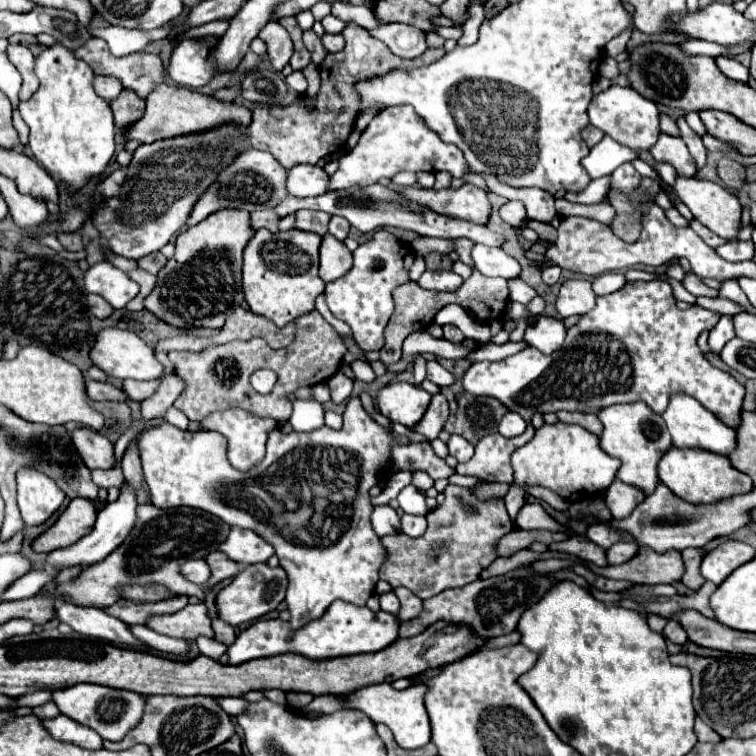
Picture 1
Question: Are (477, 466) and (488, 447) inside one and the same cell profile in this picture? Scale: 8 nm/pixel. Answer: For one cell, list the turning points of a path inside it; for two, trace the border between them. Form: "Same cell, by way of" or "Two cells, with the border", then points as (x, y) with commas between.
Same cell, by way of (483, 458)

